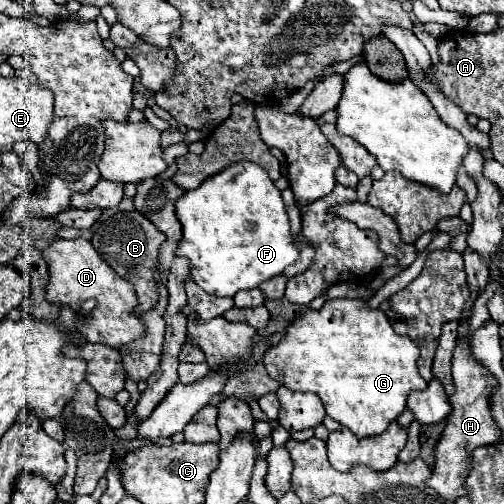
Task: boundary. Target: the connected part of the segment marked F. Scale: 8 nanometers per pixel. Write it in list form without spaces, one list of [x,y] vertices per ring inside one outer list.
[[[237,163],[219,175],[205,179],[197,189],[185,191],[175,203],[177,219],[183,225],[183,239],[177,255],[187,257],[193,281],[209,295],[233,297],[237,291],[255,289],[263,281],[277,277],[299,259],[299,249],[293,243],[289,217],[281,199],[281,191],[257,163]]]

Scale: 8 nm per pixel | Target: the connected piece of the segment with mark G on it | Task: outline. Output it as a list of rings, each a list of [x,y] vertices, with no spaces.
[[[333,299],[319,311],[305,311],[281,339],[279,345],[265,353],[267,373],[291,391],[311,391],[321,397],[327,415],[349,427],[359,439],[383,433],[405,409],[411,391],[423,391],[427,381],[417,371],[419,345],[409,335],[397,335],[379,309],[369,309],[363,299]]]

